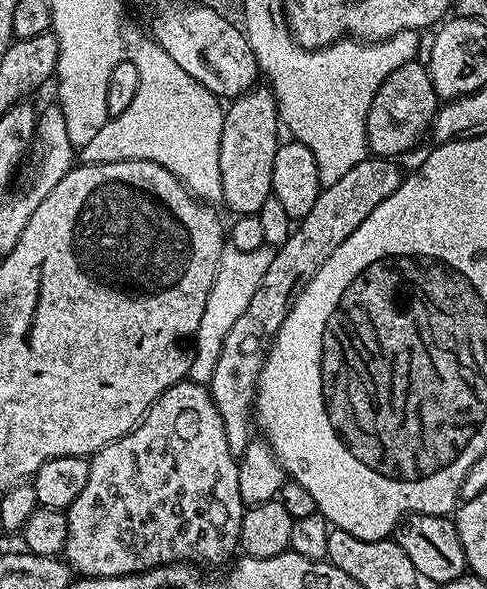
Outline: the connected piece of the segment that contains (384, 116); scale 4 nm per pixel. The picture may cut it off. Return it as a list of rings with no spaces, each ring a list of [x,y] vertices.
[[[421,61],[406,62],[396,68],[380,84],[380,92],[372,100],[372,108],[368,108],[366,121],[366,145],[371,155],[393,159],[394,154],[402,154],[410,150],[423,137],[427,137],[430,123],[440,105],[438,93],[430,79],[430,71]]]

